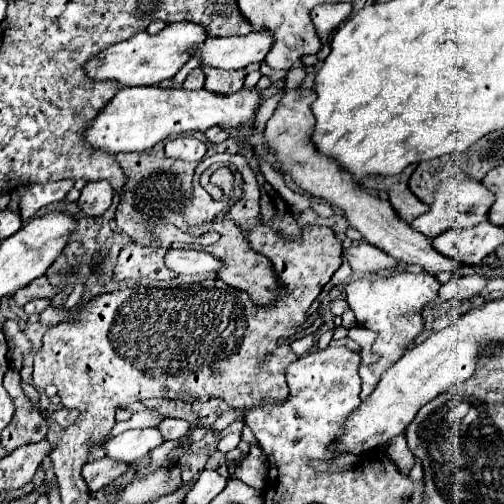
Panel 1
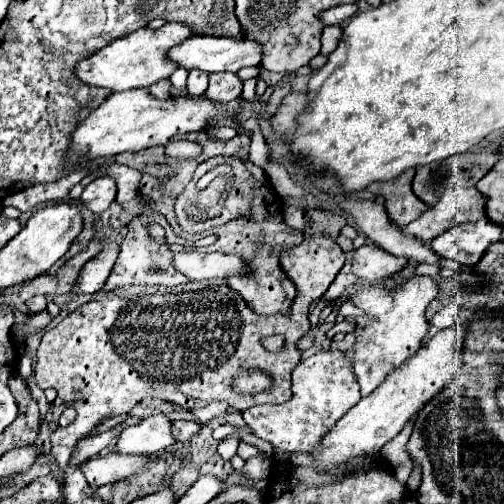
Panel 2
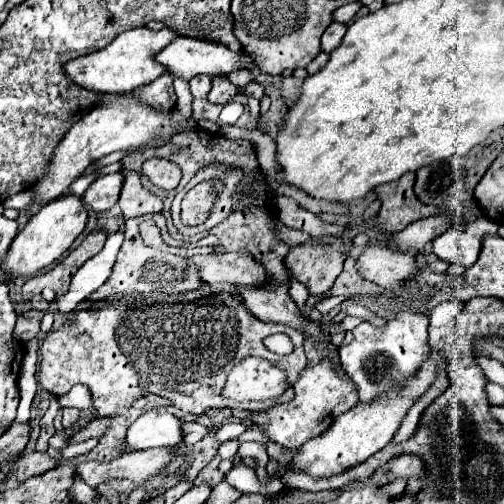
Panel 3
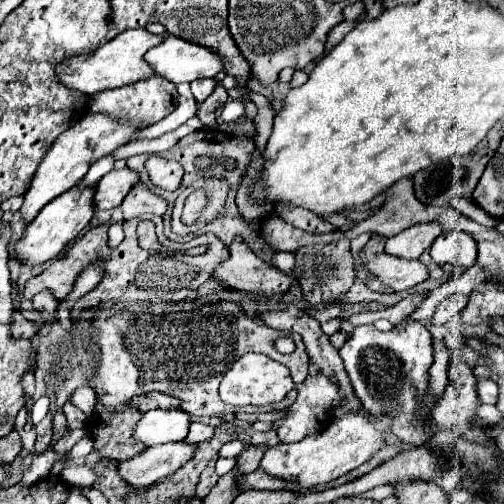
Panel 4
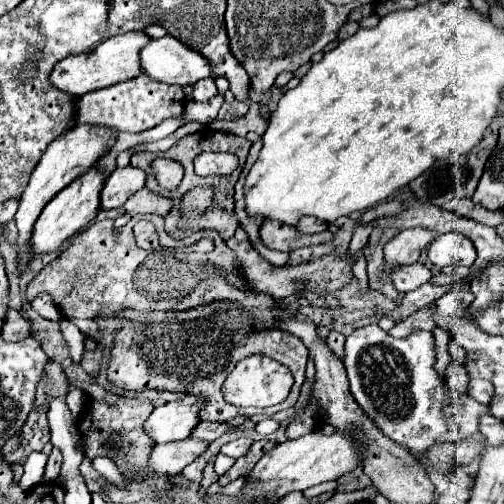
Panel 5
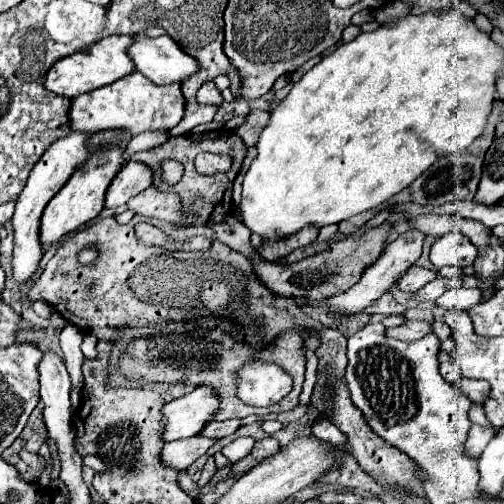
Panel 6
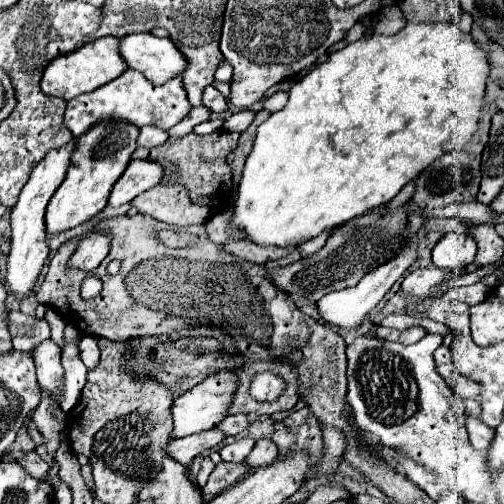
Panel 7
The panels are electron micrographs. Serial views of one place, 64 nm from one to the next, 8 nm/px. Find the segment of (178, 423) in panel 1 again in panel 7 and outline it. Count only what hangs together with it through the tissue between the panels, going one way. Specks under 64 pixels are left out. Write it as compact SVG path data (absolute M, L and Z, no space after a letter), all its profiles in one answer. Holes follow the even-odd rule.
M226 416L220 424L216 424L216 430L224 432L226 436L236 436L248 426L248 416Z

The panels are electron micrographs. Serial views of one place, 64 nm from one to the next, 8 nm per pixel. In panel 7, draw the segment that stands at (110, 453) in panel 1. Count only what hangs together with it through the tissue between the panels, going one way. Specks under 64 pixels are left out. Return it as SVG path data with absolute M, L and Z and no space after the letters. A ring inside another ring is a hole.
M212 376L194 386L192 390L188 390L186 394L178 396L172 404L172 416L174 416L172 438L184 438L216 426L224 418L224 408L228 408L228 400L232 400L234 390L236 390L236 376Z

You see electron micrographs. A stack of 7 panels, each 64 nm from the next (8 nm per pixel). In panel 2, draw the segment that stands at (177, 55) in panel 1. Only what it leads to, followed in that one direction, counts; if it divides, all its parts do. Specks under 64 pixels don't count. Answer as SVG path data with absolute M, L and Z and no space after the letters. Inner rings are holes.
M180 22L164 24L160 30L140 28L124 38L114 40L106 48L98 50L94 56L80 60L76 74L80 80L84 80L90 86L102 86L102 88L110 88L114 92L132 90L132 88L148 88L160 80L166 80L172 76L172 72L178 68L178 64L168 58L168 50L182 44L184 40L188 40L192 36L194 36L194 32Z

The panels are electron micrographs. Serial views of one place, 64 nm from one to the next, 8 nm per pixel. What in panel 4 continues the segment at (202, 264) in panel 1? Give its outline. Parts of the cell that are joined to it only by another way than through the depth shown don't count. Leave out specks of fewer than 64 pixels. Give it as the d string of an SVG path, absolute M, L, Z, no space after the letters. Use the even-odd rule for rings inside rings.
M234 240L229 247L230 258L216 266L212 278L228 288L238 288L248 294L274 296L286 294L292 278L278 268L262 262L244 240Z

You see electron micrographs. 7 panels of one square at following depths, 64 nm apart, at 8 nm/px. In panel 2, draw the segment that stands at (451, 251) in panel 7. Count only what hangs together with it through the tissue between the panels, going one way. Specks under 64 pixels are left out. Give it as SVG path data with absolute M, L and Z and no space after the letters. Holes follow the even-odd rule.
M482 218L476 224L468 224L468 230L462 226L450 228L448 232L436 236L430 246L442 258L456 260L464 266L476 266L484 252L492 244L500 242L500 236L502 228L498 224L492 224L488 218Z

